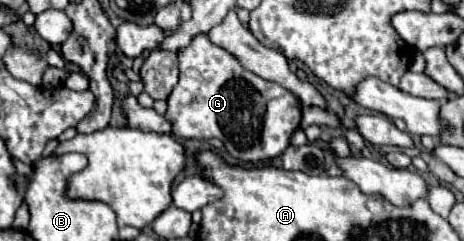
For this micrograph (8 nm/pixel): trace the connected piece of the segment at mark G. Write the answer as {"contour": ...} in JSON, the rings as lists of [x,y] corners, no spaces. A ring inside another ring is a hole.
{"contour":[[[197,34],[193,42],[179,52],[179,82],[167,98],[165,120],[171,124],[173,136],[193,140],[219,138],[233,158],[241,162],[263,162],[277,158],[289,146],[289,136],[301,122],[301,104],[283,86],[245,70],[227,50],[215,46],[207,34]]]}

